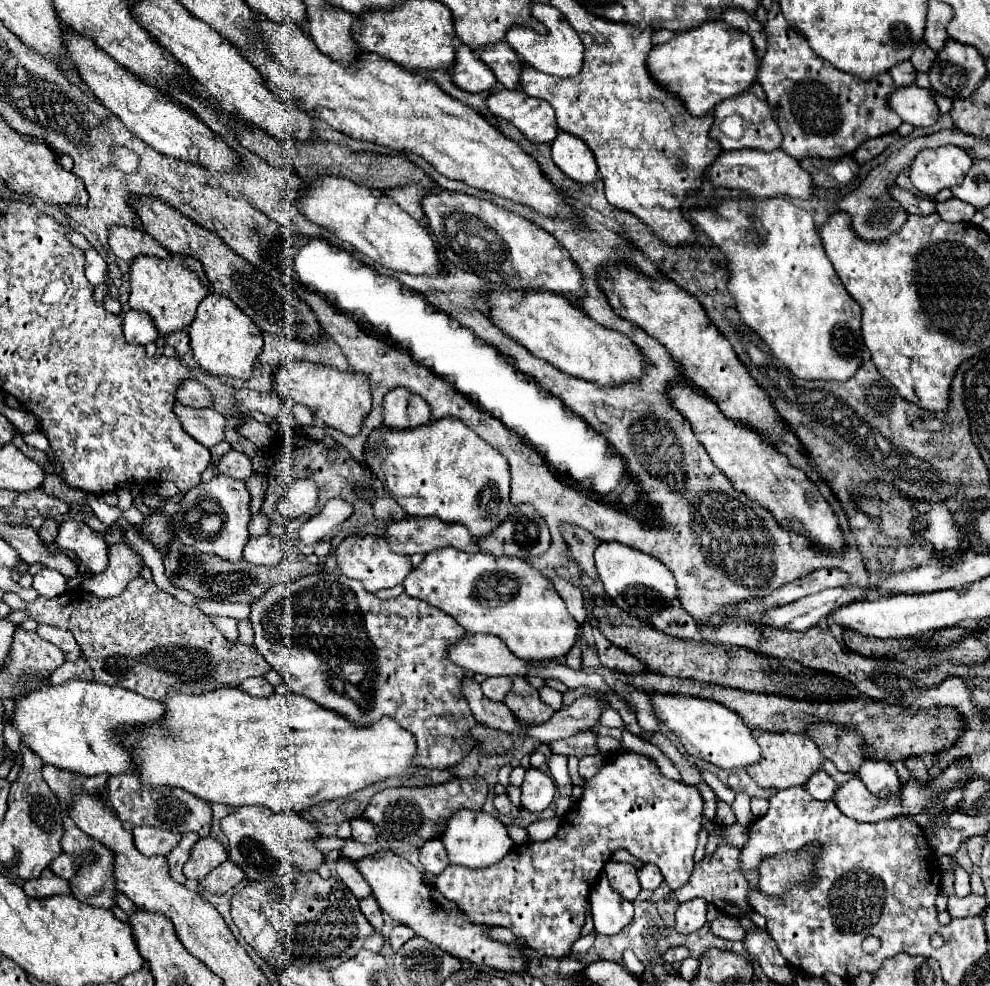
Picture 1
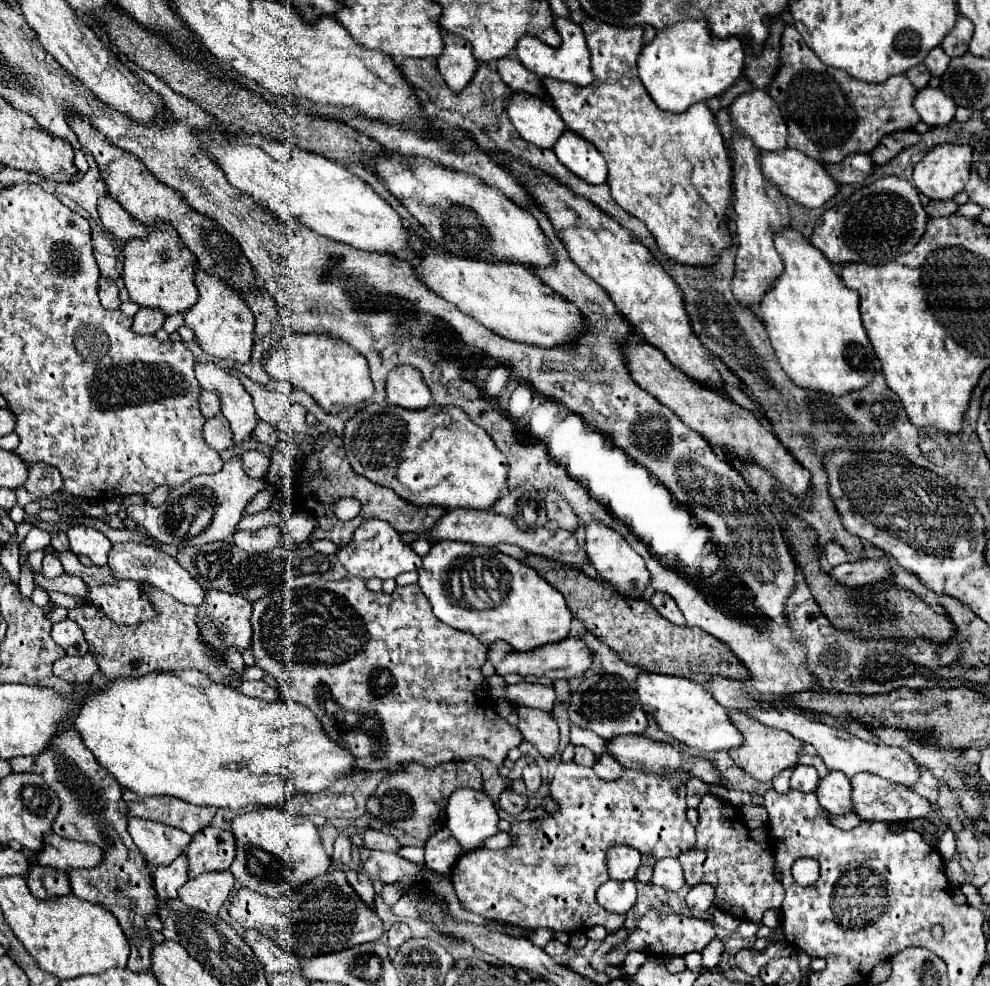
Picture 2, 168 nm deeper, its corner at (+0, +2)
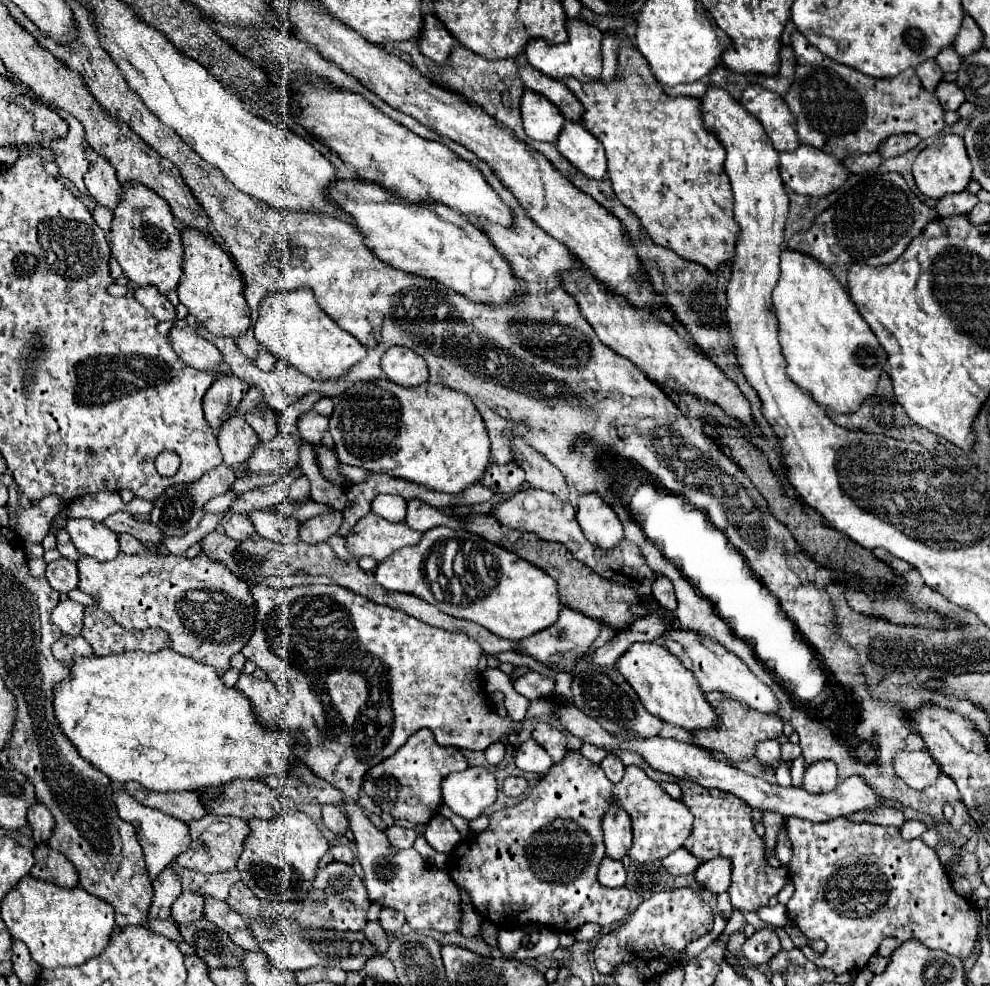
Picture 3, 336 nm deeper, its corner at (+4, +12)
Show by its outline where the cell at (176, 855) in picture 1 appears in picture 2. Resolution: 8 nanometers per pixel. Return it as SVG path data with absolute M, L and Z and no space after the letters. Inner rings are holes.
M180 854L168 866L154 868L154 888L156 888L160 900L176 898L178 888L184 886L186 880L188 880L188 858L186 858L186 854Z

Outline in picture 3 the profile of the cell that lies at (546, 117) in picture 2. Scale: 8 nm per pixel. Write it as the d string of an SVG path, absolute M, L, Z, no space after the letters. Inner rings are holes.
M526 90L522 96L520 110L524 120L524 130L532 140L544 140L544 142L558 140L564 128L564 116L548 98L532 90Z

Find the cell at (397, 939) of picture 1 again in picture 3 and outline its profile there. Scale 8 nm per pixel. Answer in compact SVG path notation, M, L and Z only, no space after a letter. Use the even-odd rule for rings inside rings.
M384 908L382 912L380 912L380 926L386 930L386 932L396 932L396 930L400 930L404 924L406 924L406 920L404 920L404 914L402 912L396 912L396 910L392 910L392 908Z

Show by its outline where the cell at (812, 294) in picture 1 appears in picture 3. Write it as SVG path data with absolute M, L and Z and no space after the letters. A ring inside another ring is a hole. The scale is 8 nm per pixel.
M782 250L780 266L782 266L782 276L778 280L778 286L774 288L772 304L780 320L778 338L780 338L782 354L788 362L788 376L802 390L810 392L820 406L836 414L856 412L862 406L862 402L868 396L872 396L872 392L876 390L878 378L888 358L884 348L880 346L878 338L874 336L870 326L860 316L848 292L840 286L840 282L832 276L832 272L828 272L822 264L818 264L814 258L806 254L800 254L794 250Z

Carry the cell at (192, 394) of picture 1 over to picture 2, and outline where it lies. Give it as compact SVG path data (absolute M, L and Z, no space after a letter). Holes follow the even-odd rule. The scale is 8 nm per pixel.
M202 390L202 392L200 392L200 410L202 410L202 414L204 414L206 418L216 416L216 414L220 412L220 400L216 398L216 394Z

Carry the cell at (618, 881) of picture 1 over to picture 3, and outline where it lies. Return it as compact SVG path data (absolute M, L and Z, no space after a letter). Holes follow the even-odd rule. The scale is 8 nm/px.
M610 806L602 816L602 832L606 854L620 860L632 846L632 822L628 812L618 806Z

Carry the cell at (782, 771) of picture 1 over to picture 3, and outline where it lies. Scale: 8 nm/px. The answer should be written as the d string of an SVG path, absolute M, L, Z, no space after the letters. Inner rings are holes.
M706 692L704 694L708 704L714 708L714 712L720 718L720 726L706 728L706 730L694 730L694 744L700 748L708 748L710 752L722 752L732 762L740 762L746 758L752 758L754 746L762 740L774 740L782 734L782 720L774 714L762 714L748 708L744 702L724 694L724 692Z

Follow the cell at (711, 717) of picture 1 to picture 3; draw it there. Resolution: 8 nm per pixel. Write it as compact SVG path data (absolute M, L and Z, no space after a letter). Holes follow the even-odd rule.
M658 642L632 644L616 660L616 668L622 672L626 682L634 688L634 692L638 692L638 698L648 708L648 712L652 712L660 720L686 730L700 730L718 724L718 716L708 706L694 676L682 664L678 664L676 658L662 644Z

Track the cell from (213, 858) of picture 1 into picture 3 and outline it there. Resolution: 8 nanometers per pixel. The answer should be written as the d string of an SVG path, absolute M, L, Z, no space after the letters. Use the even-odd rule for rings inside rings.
M204 816L200 820L192 820L190 824L192 844L190 848L176 858L176 864L186 870L198 872L224 872L236 866L240 852L244 850L244 842L250 834L248 822L234 816Z

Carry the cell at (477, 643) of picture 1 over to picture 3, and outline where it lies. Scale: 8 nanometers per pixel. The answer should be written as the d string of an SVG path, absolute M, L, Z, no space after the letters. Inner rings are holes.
M562 606L558 620L550 628L542 630L538 634L532 634L528 640L520 640L518 642L518 648L520 648L522 654L528 654L530 658L534 658L538 662L564 664L566 670L570 672L572 666L574 666L574 662L580 660L582 656L586 656L592 650L592 644L598 638L600 628L602 628L602 622L600 620L590 618L590 616L586 616L586 614L578 612L578 610L572 610L572 608Z

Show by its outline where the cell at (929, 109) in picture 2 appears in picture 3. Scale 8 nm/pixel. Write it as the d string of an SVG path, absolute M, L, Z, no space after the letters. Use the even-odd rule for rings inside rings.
M940 82L940 86L934 92L944 110L958 110L966 102L964 92L954 82Z

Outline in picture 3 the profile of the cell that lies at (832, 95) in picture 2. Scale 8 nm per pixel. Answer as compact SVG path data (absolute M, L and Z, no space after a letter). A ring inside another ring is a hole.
M800 32L792 34L792 48L796 54L796 78L784 96L790 112L798 120L798 136L802 144L814 146L822 152L828 152L840 160L854 156L854 154L870 154L876 152L880 142L884 142L892 134L902 134L902 132L912 132L918 134L920 138L930 138L936 136L944 130L944 110L934 96L934 92L928 92L922 84L920 78L916 76L914 68L908 68L902 72L898 78L868 78L862 72L848 68L828 56L824 56L816 46L812 46Z

